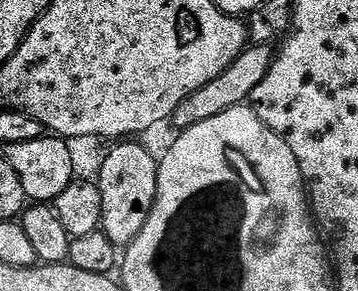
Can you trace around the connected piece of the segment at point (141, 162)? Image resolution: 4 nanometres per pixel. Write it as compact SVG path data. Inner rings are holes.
M122 140L111 145L114 147L107 152L106 159L96 175L102 205L100 228L106 233L108 240L112 240L112 244L119 248L129 246L130 241L140 232L140 228L144 228L158 191L159 159L153 158L138 142L141 141Z

